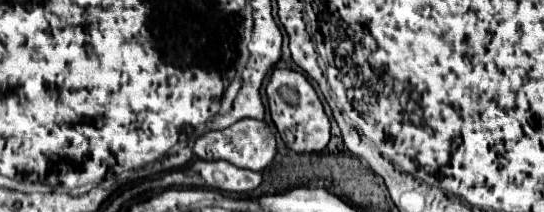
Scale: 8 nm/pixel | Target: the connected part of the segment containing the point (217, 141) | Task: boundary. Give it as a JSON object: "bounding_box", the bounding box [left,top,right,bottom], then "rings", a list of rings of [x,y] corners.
{"bounding_box":[193,118,277,172],"rings":[[[245,118],[225,130],[211,130],[211,132],[203,134],[201,138],[197,138],[193,150],[199,158],[209,160],[209,162],[225,160],[225,162],[231,162],[233,166],[243,166],[247,170],[263,172],[263,168],[267,168],[277,154],[277,142],[275,142],[275,134],[271,132],[267,122]]]}

